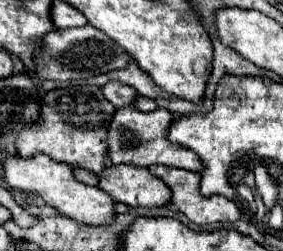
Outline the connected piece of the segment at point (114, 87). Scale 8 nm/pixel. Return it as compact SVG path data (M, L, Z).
M109 81L107 85L101 87L103 95L107 101L111 101L115 105L115 109L119 107L125 107L125 105L131 105L133 99L137 97L137 91L121 81Z

